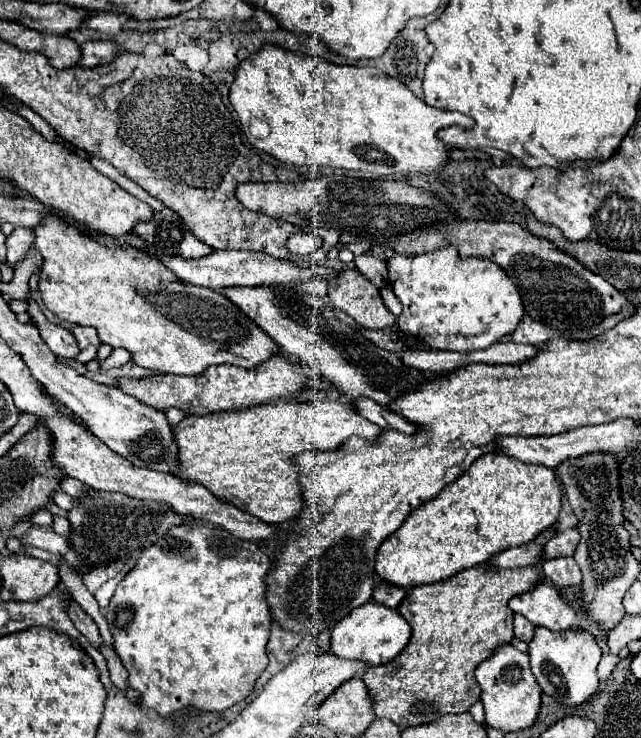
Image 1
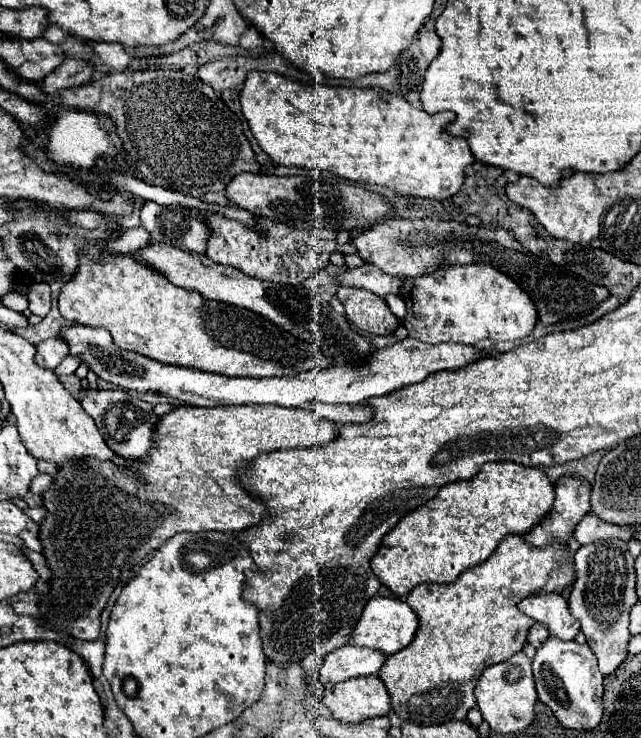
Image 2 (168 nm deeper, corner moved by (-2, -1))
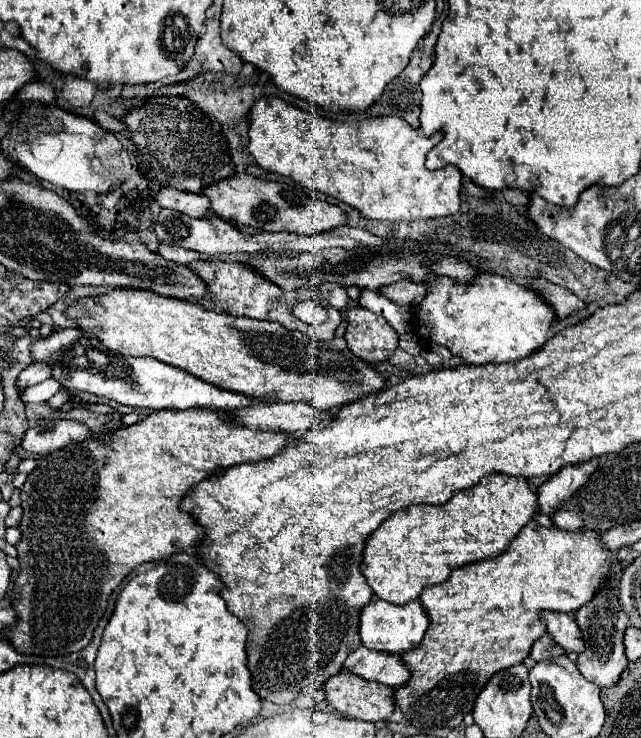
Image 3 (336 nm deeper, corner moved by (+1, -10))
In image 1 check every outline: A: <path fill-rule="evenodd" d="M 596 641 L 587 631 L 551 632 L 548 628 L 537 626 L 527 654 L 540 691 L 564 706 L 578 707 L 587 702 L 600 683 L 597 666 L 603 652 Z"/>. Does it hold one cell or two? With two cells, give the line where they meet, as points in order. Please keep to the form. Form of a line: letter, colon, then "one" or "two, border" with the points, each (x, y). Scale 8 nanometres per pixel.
A: one

